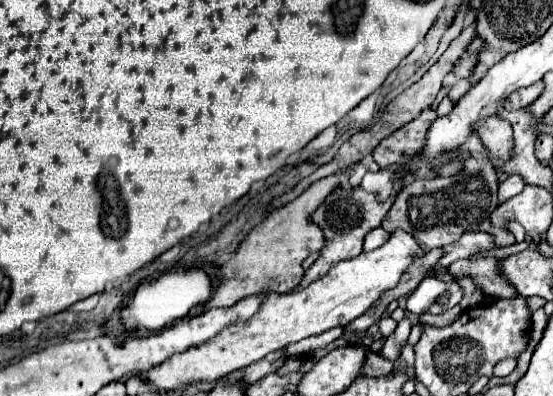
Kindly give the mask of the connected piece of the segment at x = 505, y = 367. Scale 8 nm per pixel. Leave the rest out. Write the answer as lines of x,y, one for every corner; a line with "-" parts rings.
507,358
505,360
502,360
495,366
493,376
505,377
514,370
516,365
517,365
516,358

